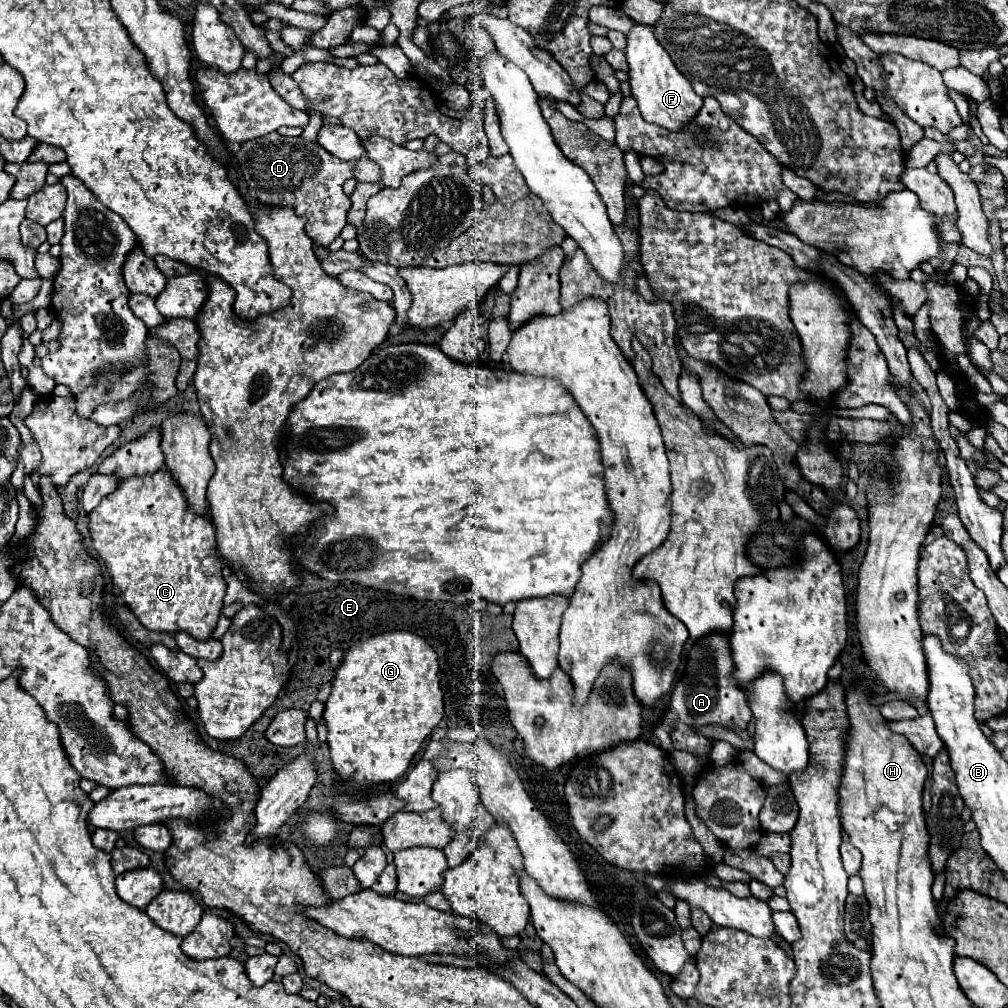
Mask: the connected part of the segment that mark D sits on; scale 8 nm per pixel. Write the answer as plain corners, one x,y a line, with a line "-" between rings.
269,133
253,141
245,141
235,153
239,169
251,193
263,205
291,205
299,217
307,219
307,235
327,247
345,227
345,215
351,203
341,185
351,179
351,167
327,153
319,143
301,141
301,137
281,137

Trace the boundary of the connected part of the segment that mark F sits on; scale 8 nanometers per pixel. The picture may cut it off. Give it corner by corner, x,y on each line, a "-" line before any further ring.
635,23
627,33
627,63
629,63
629,85
631,93
639,103
639,111
645,121
657,123
669,131
679,131
683,123
693,119
703,105
703,99
693,91
691,83
677,71
669,53
653,37
653,25

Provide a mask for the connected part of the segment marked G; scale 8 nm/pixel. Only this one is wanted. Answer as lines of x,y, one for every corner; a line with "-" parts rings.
389,631
375,637
359,639
345,653
341,665
335,669
333,691
325,703
323,721
327,725
327,743
331,749
331,763
345,781
349,791
369,789
373,783
397,781
405,775
413,755
421,749
425,737
443,719
443,691
439,687
439,663
431,645
411,631

